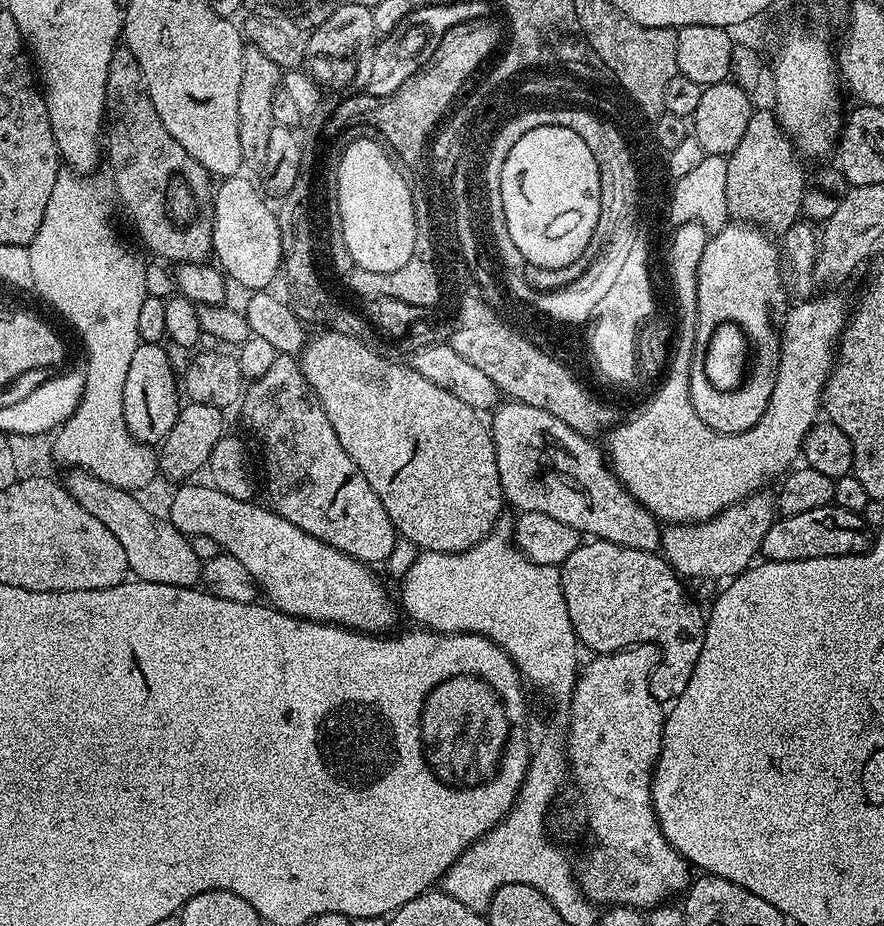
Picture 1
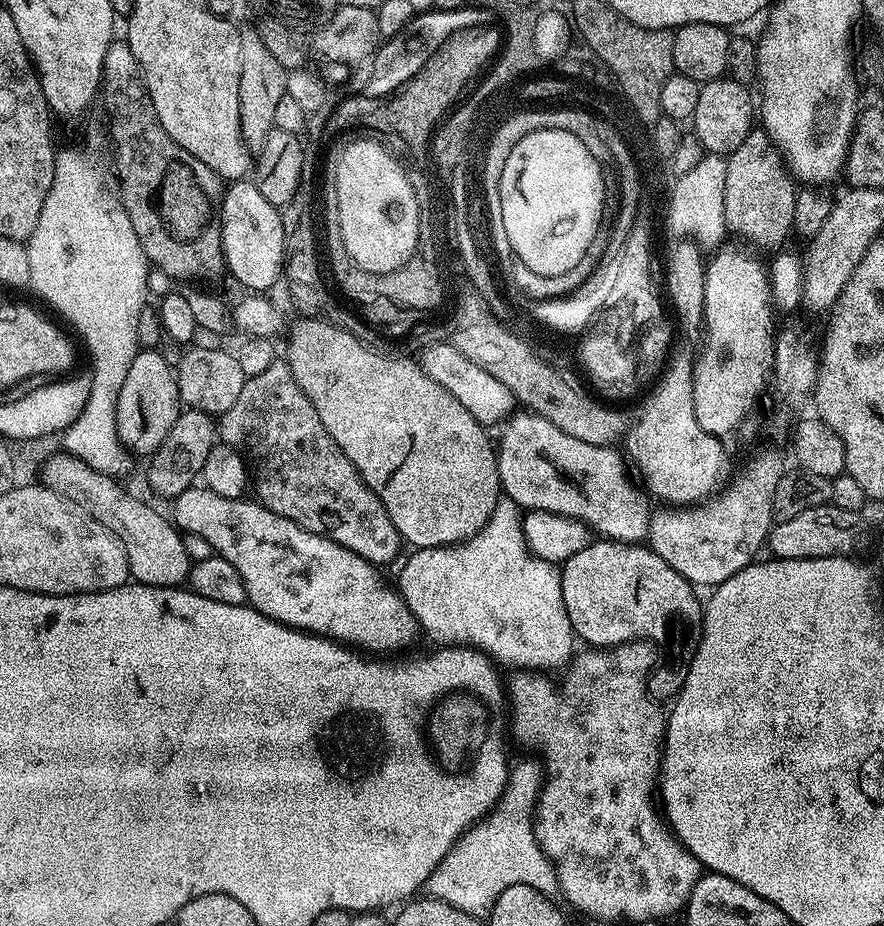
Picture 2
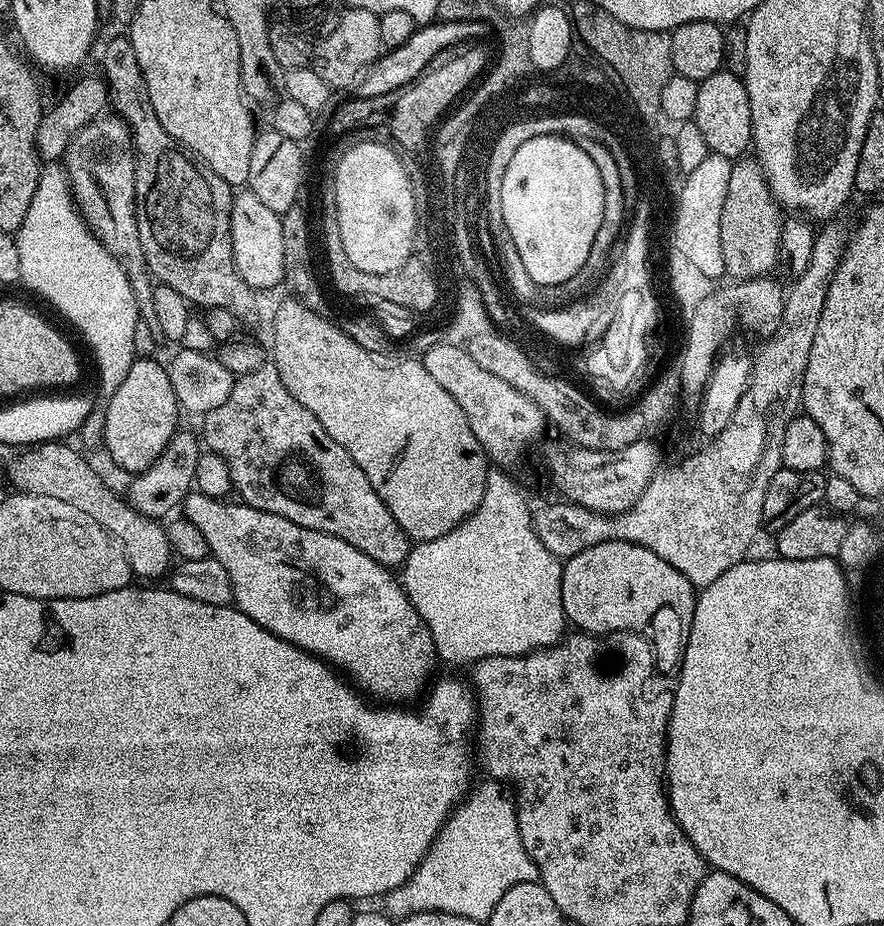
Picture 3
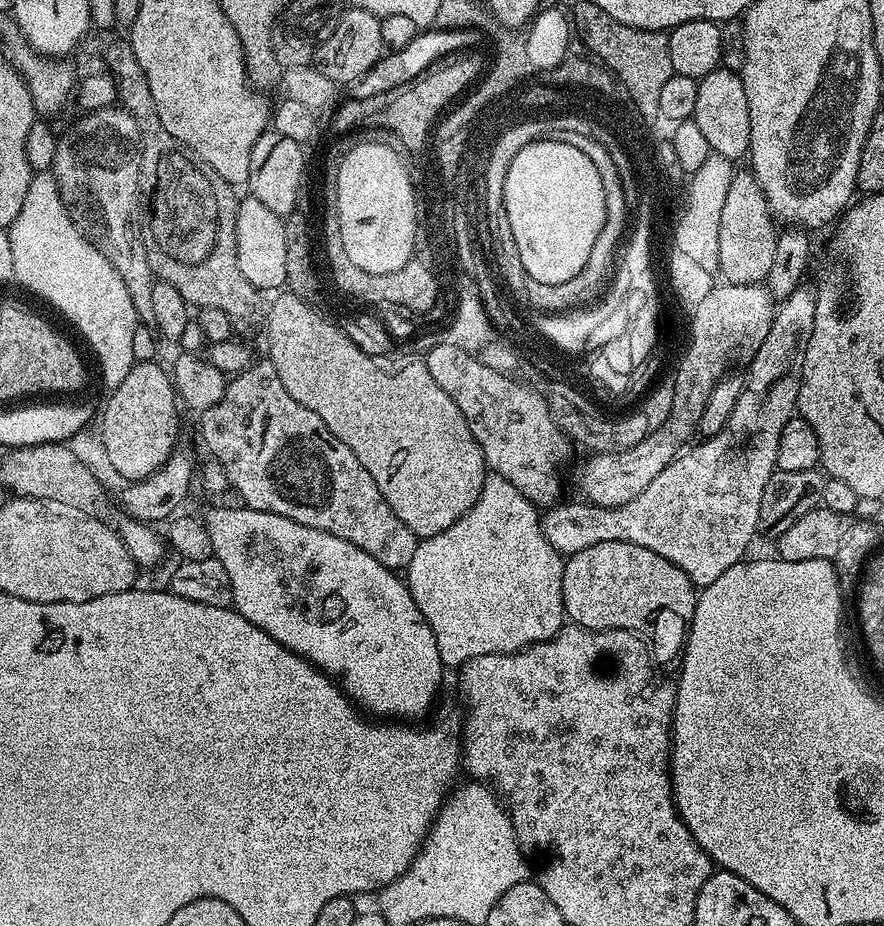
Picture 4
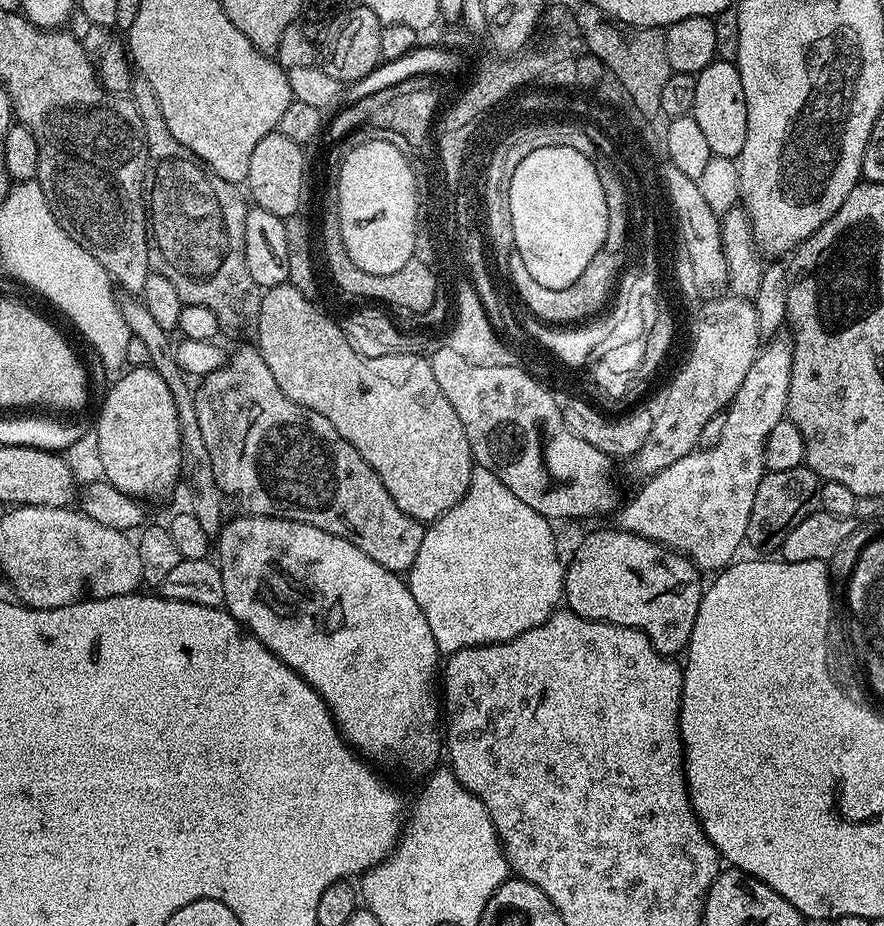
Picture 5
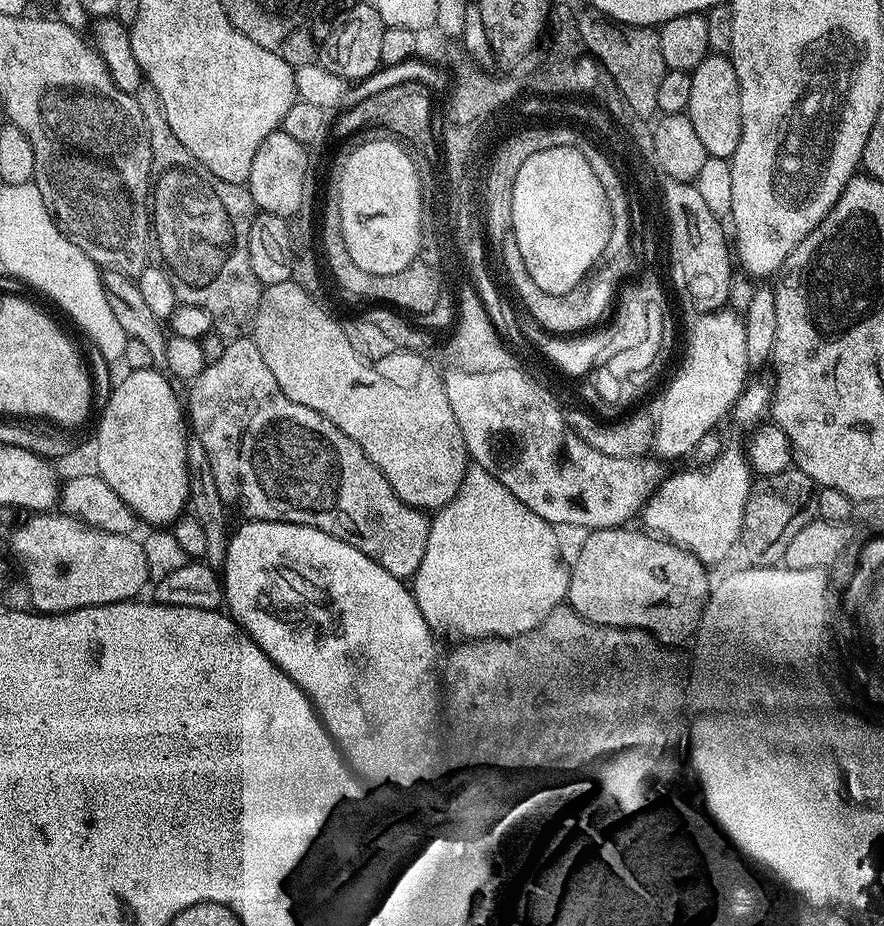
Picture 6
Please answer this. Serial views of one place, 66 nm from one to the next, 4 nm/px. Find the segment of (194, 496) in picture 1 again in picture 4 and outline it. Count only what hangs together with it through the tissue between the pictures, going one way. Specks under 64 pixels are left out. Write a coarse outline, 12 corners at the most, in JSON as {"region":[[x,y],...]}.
{"region":[[247,506],[202,516],[232,607],[369,717],[433,711],[393,569]]}

